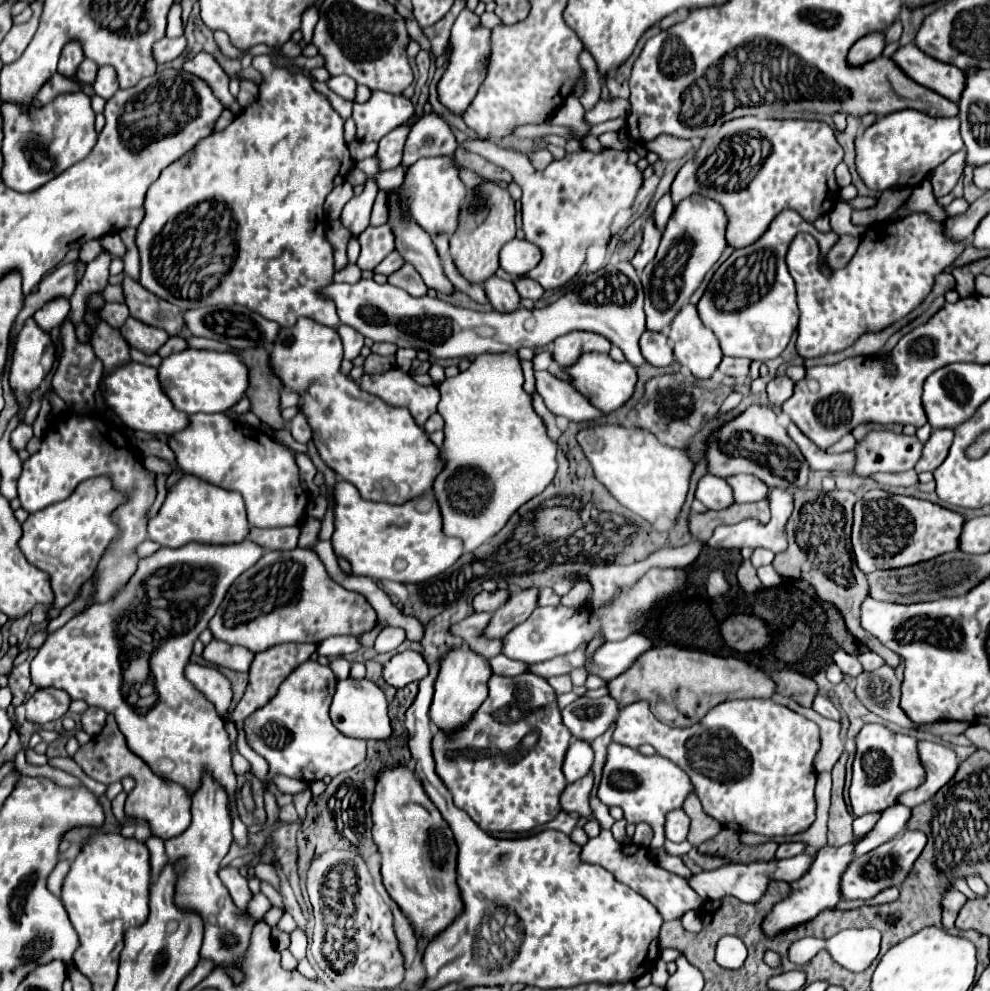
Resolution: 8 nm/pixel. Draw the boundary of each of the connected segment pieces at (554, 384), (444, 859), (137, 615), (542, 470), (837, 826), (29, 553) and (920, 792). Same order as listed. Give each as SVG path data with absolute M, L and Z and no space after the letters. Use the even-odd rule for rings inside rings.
M549 370L535 372L535 390L555 416L565 416L575 422L593 420L601 416L601 412L593 408L571 384L555 380Z
M397 764L377 774L371 802L373 842L381 854L381 876L389 896L413 920L415 932L433 938L461 912L457 888L457 844L447 822L423 792L409 766Z
M243 540L241 544L229 546L205 546L205 544L187 544L183 548L159 548L155 554L141 558L135 570L135 576L127 580L127 588L109 600L107 604L91 604L87 612L71 618L63 628L49 634L45 644L39 648L37 656L31 662L31 678L37 688L57 688L71 696L71 700L83 700L89 706L99 706L105 712L113 714L119 730L123 732L127 746L135 752L147 766L163 778L169 778L183 786L189 796L199 790L203 774L209 772L215 782L229 794L229 810L231 810L231 832L235 840L245 846L247 844L247 826L239 820L235 794L237 794L237 776L231 768L231 740L225 732L225 720L219 718L215 706L195 690L193 684L183 676L185 666L189 664L189 656L193 652L193 644L199 634L207 628L209 620L215 616L221 600L225 598L229 586L237 580L239 574L249 570L263 556L263 548L253 544L251 540ZM71 630L85 630L83 636L71 636ZM131 644L147 644L151 652L149 670L153 676L153 688L157 694L157 702L153 708L139 710L127 702L123 696L123 650L129 650Z
M483 354L483 356L477 356L471 366L457 374L455 378L447 378L445 382L439 384L439 390L441 390L441 402L439 402L439 414L443 416L445 420L445 440L443 440L443 448L441 448L441 460L443 460L443 470L439 472L439 478L433 480L433 494L439 502L439 508L441 508L441 516L443 516L443 534L445 536L455 536L455 538L461 538L463 540L463 546L465 546L465 552L473 552L475 548L479 548L485 540L489 540L491 536L495 536L505 524L507 520L511 518L511 514L523 506L525 502L529 502L531 498L535 498L537 494L541 494L549 482L553 480L555 476L555 470L557 470L557 460L555 460L555 454L557 454L557 444L547 436L547 428L545 428L545 422L543 418L533 410L531 406L531 396L523 390L523 372L521 372L521 366L519 366L519 356L517 354Z
M845 754L833 766L833 796L831 796L827 832L828 844L831 846L842 846L854 840L853 816L847 812L843 800L843 782L845 782Z
M97 476L83 480L67 500L29 514L29 518L23 522L23 538L19 540L19 548L29 564L49 574L55 592L55 600L50 608L43 605L34 607L31 612L32 624L43 622L48 609L65 608L75 598L81 584L93 576L103 552L109 548L111 540L119 536L119 526L111 520L111 512L125 502L127 496L115 490L109 476Z
M919 740L919 758L927 776L923 786L903 792L903 796L899 796L899 804L907 808L915 808L927 802L941 786L945 786L953 778L953 774L959 768L957 754L951 748L937 742Z

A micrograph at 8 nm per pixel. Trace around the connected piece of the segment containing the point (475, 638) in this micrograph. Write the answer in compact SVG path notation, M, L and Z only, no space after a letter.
M475 612L475 614L451 624L449 632L463 638L463 642L467 642L467 646L473 652L477 652L485 658L493 658L501 652L501 640L487 640L481 636L489 618L491 618L491 614L487 614L487 612L481 612L481 614Z

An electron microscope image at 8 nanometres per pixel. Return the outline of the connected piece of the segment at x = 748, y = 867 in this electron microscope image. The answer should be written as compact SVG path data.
M799 854L799 856L793 856L793 858L785 858L785 860L769 860L769 862L759 860L759 862L749 862L749 864L725 864L717 870L695 874L689 880L689 884L705 900L721 900L725 896L735 896L743 902L757 902L765 894L769 882L773 882L773 880L795 882L809 870L811 862L813 860L809 856Z

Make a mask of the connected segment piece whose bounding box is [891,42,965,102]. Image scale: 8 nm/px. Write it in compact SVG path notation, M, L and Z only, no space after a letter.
M913 42L907 46L901 46L891 56L891 60L921 86L927 86L937 94L947 96L953 102L959 102L963 92L963 82L965 82L963 70L927 56Z

